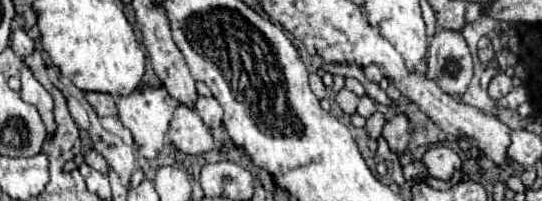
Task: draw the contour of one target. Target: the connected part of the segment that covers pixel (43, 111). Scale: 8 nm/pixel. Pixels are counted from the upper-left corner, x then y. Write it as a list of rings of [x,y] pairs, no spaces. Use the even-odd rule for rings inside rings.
[[[22,68],[22,90],[20,96],[24,98],[24,102],[32,104],[38,114],[42,116],[42,122],[46,126],[48,132],[52,132],[54,126],[54,116],[52,116],[52,96],[46,92],[46,88],[32,76],[32,72],[28,68]]]

